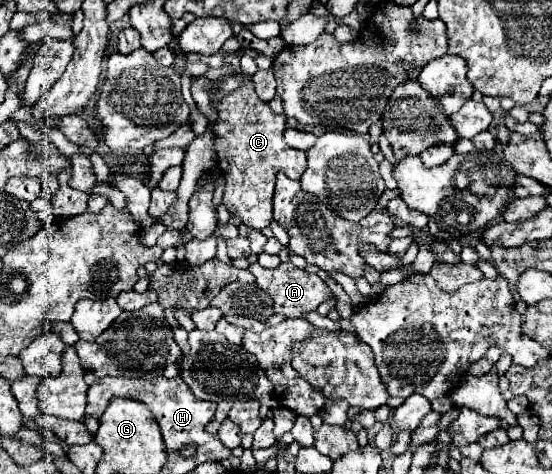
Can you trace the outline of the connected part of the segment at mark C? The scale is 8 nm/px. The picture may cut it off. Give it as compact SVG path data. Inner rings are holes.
M242 82L234 92L220 98L218 120L214 124L214 144L218 154L218 166L226 176L224 206L230 214L238 216L246 226L264 230L272 222L272 194L276 172L288 174L292 180L300 180L308 160L306 152L288 148L284 144L286 116L276 116L268 102L258 100L252 82Z

